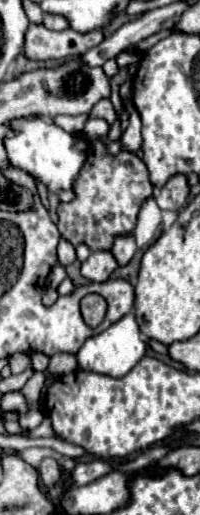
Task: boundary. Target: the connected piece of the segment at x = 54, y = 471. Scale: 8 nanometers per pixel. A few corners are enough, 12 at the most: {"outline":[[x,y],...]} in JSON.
{"outline":[[43,459],[39,473],[49,489],[61,479],[55,459]]}

